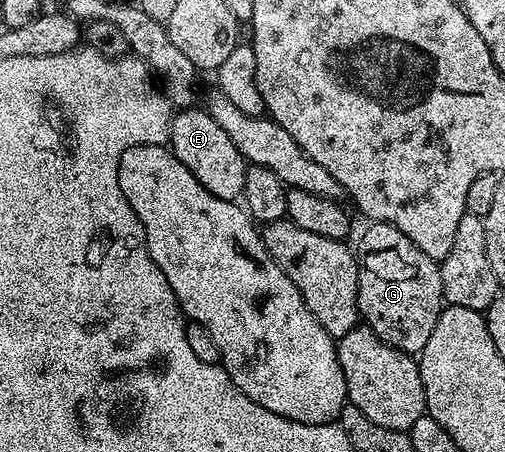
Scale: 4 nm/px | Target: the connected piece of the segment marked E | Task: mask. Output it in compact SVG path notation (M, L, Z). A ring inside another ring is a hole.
M180 109L169 123L169 149L175 153L177 160L197 176L197 180L213 196L230 202L242 199L245 188L245 172L249 165L247 159L237 152L237 144L229 140L229 135L217 125L217 120L207 114L206 109Z

